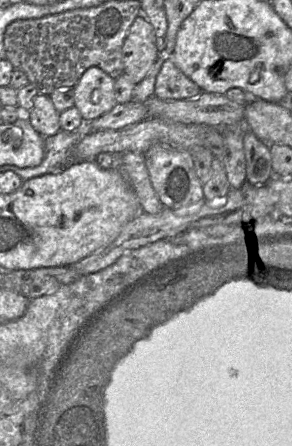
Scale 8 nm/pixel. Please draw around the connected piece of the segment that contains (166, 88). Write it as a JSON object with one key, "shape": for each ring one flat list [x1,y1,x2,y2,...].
{"shape":[[169,58,157,75,154,95,161,100,190,100,203,91,187,77]]}

